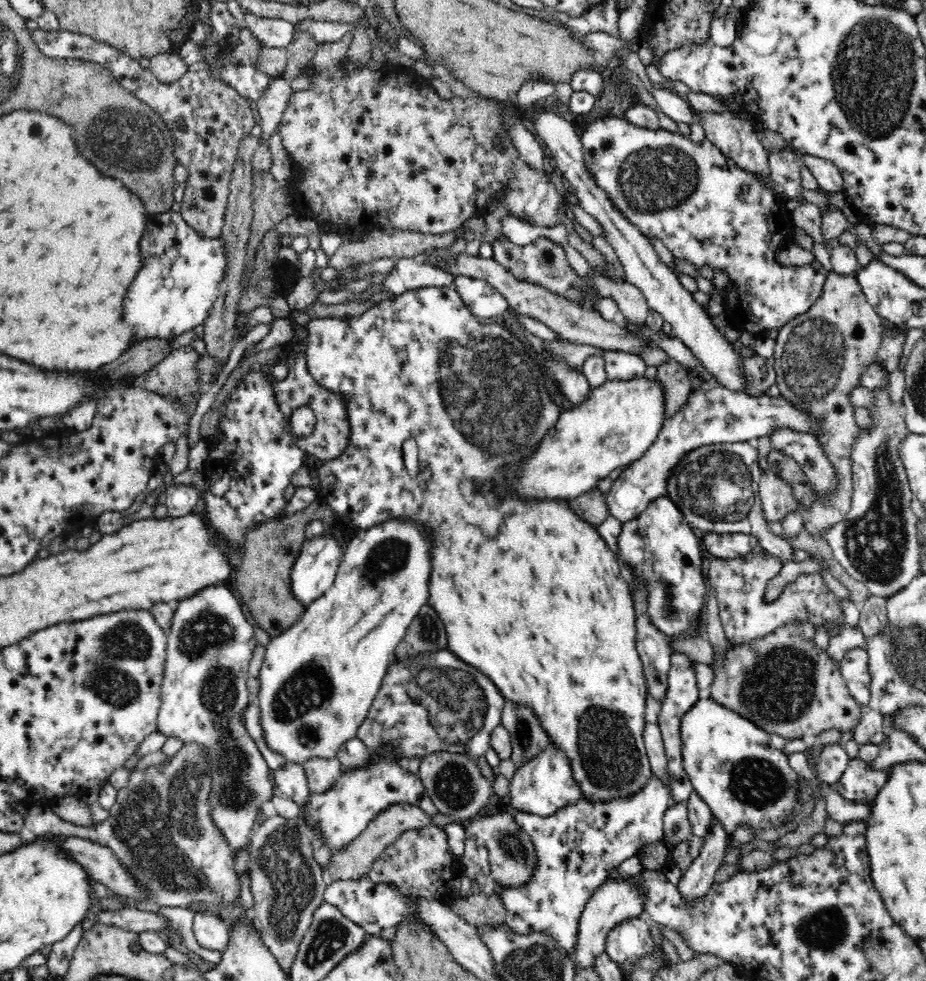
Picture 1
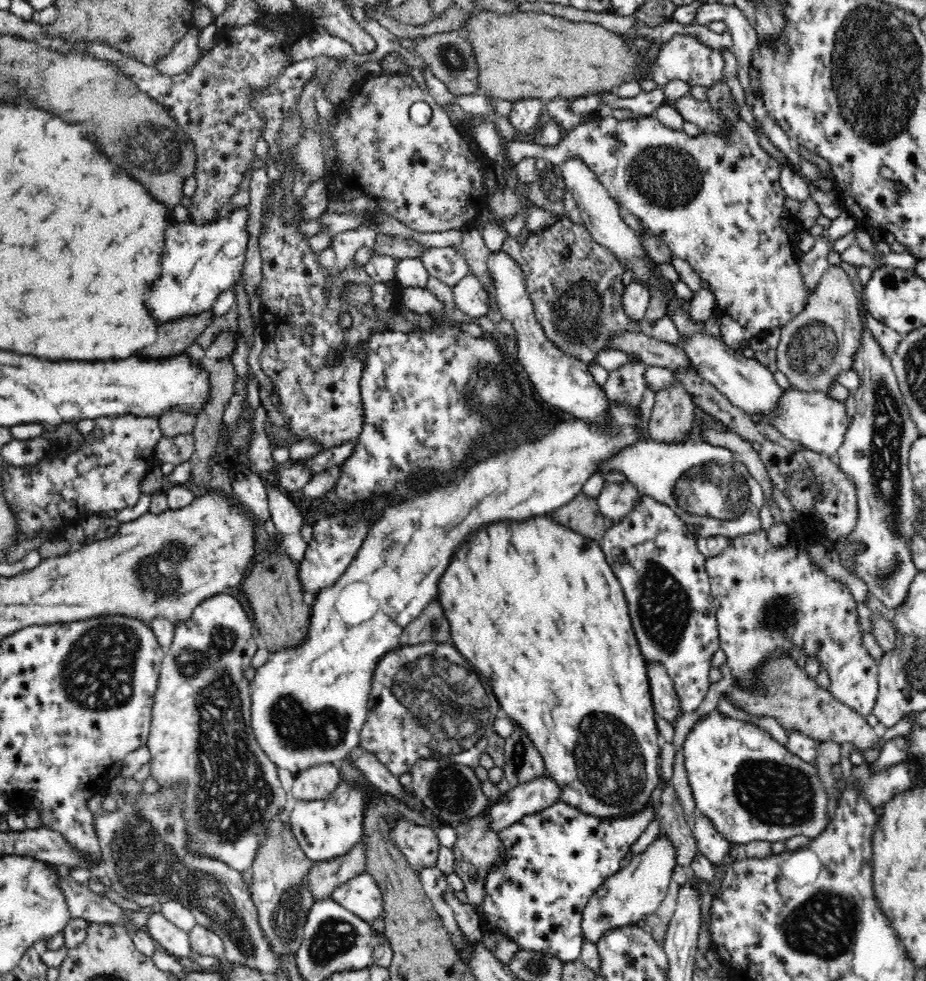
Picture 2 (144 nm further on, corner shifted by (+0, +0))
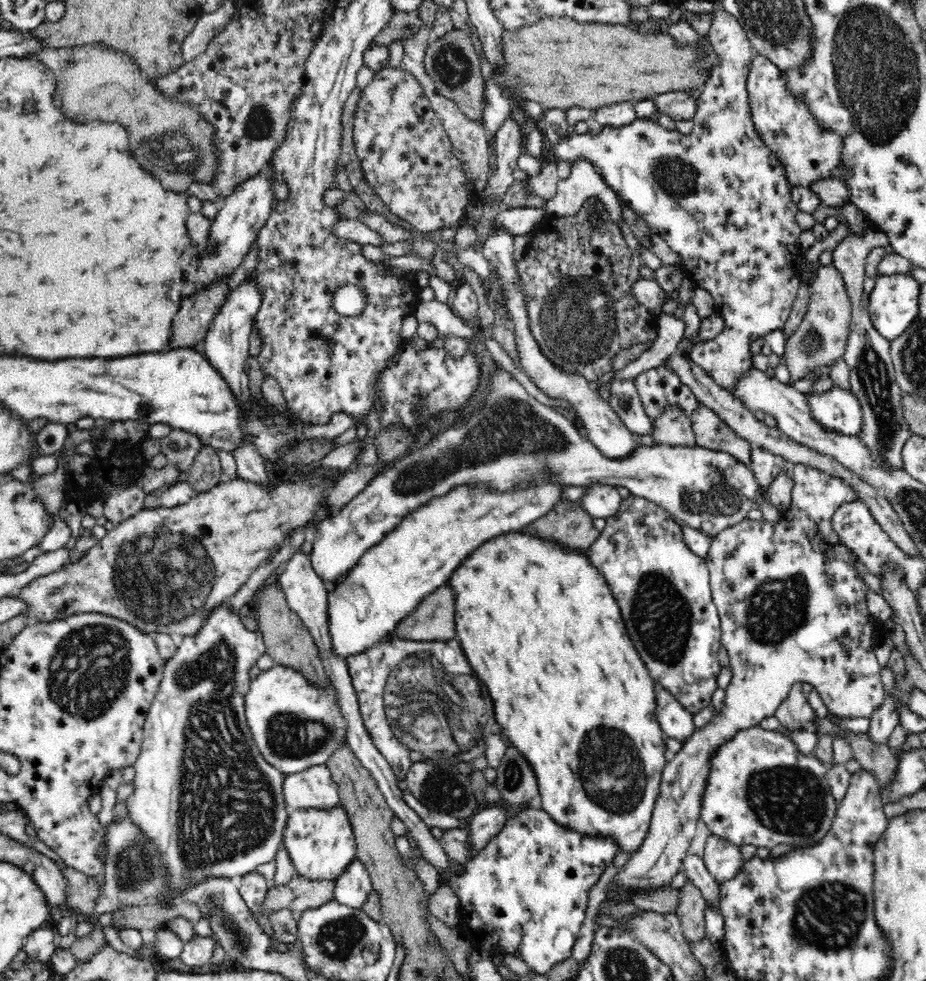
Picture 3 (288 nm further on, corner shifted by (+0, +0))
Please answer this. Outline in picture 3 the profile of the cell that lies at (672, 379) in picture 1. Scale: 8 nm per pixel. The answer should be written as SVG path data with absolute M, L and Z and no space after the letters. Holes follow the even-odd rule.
M676 404L662 406L660 414L650 422L650 436L656 444L668 446L696 446L696 434L692 428L692 418L684 408Z

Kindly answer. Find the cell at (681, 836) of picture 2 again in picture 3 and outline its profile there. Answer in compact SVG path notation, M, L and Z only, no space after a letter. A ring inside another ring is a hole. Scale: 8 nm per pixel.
M690 854L690 856L684 856L682 870L692 880L692 884L702 890L708 906L714 906L718 910L718 900L720 900L718 894L720 894L720 888L718 888L718 880L706 868L706 862L700 856Z

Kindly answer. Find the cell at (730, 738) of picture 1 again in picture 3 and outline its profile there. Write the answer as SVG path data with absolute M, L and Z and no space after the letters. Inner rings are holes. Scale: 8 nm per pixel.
M760 726L736 730L732 738L716 746L708 760L708 776L700 814L712 834L740 848L756 846L772 850L778 844L808 848L832 826L838 802L832 796L828 768L812 756L798 754L782 732Z

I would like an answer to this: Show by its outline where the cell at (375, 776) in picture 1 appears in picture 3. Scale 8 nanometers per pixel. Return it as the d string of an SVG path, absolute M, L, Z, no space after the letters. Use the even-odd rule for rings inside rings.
M338 802L332 808L312 806L312 808L292 810L284 826L284 846L292 858L296 874L304 874L312 880L320 878L338 880L348 870L348 866L358 858L356 834L342 802Z

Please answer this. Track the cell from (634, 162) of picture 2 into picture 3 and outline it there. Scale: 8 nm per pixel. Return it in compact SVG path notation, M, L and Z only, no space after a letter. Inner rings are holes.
M716 8L708 36L722 64L712 70L708 82L700 88L698 114L692 118L692 134L684 136L678 130L670 132L652 120L638 118L624 126L592 124L586 134L570 132L564 140L556 142L552 154L558 160L568 160L572 166L578 160L584 160L598 168L604 184L614 190L620 202L640 214L652 228L654 236L662 238L682 258L684 276L714 296L716 312L724 320L724 330L714 340L694 346L690 358L722 388L730 390L734 380L752 366L754 354L750 352L750 344L772 330L784 330L798 298L800 270L806 256L798 244L798 238L804 232L804 228L796 224L800 208L792 200L784 166L760 138L756 124L750 118L746 78L748 66L754 58L752 44L736 16L728 14L724 8Z

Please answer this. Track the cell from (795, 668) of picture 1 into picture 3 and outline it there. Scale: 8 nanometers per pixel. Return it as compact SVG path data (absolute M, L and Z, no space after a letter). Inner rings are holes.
M828 710L828 714L830 716L822 716L822 718L814 714L812 724L808 722L810 730L814 734L824 734L824 736L832 736L834 740L840 738L840 740L848 742L848 746L852 748L854 760L858 760L864 770L872 770L876 774L880 786L890 782L892 774L894 774L894 768L898 764L898 752L894 752L888 744L880 744L880 742L872 740L872 736L868 732L866 734L856 734L852 730L838 728L834 724L834 718L840 718L840 716L832 714L830 710Z

